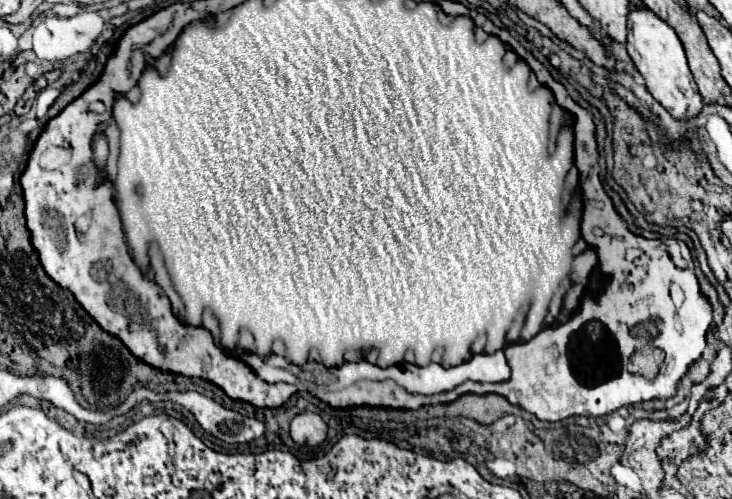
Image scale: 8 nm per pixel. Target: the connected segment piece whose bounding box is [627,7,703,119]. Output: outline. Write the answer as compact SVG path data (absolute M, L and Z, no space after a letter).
M631 7L629 15L627 15L627 31L629 31L627 53L633 59L637 71L643 75L647 91L673 117L677 117L677 119L695 117L703 107L703 99L701 99L701 93L697 91L693 75L687 67L683 45L681 45L677 33L673 31L673 27L669 27L669 23L665 23L661 17L657 17L651 9Z

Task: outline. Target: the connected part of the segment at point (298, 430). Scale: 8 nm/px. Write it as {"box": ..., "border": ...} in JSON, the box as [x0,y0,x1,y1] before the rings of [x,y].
{"box":[291,413,327,447],"border":[[[301,413],[291,421],[291,437],[299,445],[317,447],[327,437],[327,425],[317,413]]]}

